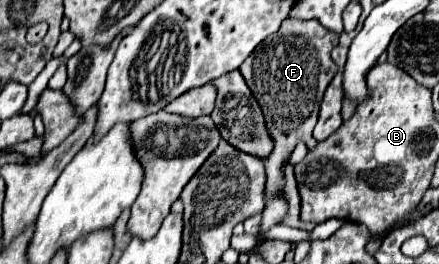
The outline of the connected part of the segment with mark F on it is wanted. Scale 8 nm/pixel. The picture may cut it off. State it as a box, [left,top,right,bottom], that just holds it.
[241,19,339,231]

